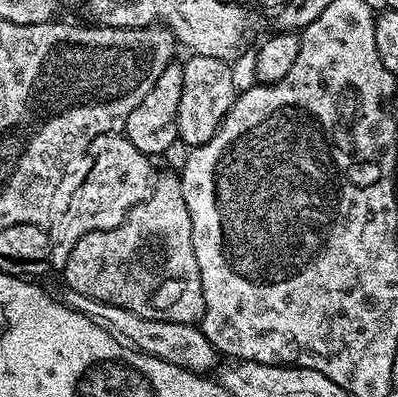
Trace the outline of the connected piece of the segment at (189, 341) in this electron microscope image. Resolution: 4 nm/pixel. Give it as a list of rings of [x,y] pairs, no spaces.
[[[69,289],[63,292],[63,295],[60,295],[61,302],[84,313],[89,319],[101,323],[111,335],[117,335],[119,339],[129,343],[137,351],[143,351],[152,357],[160,357],[172,365],[182,367],[185,371],[210,373],[210,370],[213,372],[219,366],[220,352],[210,344],[208,337],[204,337],[201,326],[176,321],[156,321],[152,317],[140,317],[140,313],[132,313],[123,307],[101,303],[92,297]]]

